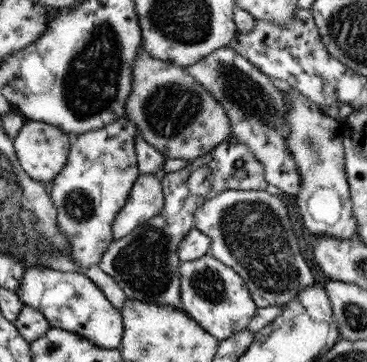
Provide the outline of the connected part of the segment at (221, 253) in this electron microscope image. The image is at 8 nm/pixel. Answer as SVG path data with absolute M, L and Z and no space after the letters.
M223 189L194 209L193 223L209 237L210 256L241 277L256 307L282 306L305 287L314 285L313 275L299 254L287 210L269 192Z

